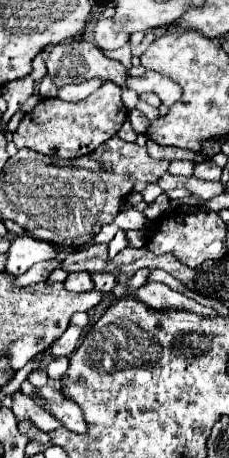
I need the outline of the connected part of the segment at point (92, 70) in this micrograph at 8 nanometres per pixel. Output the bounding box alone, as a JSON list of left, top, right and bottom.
[47,41,137,111]

